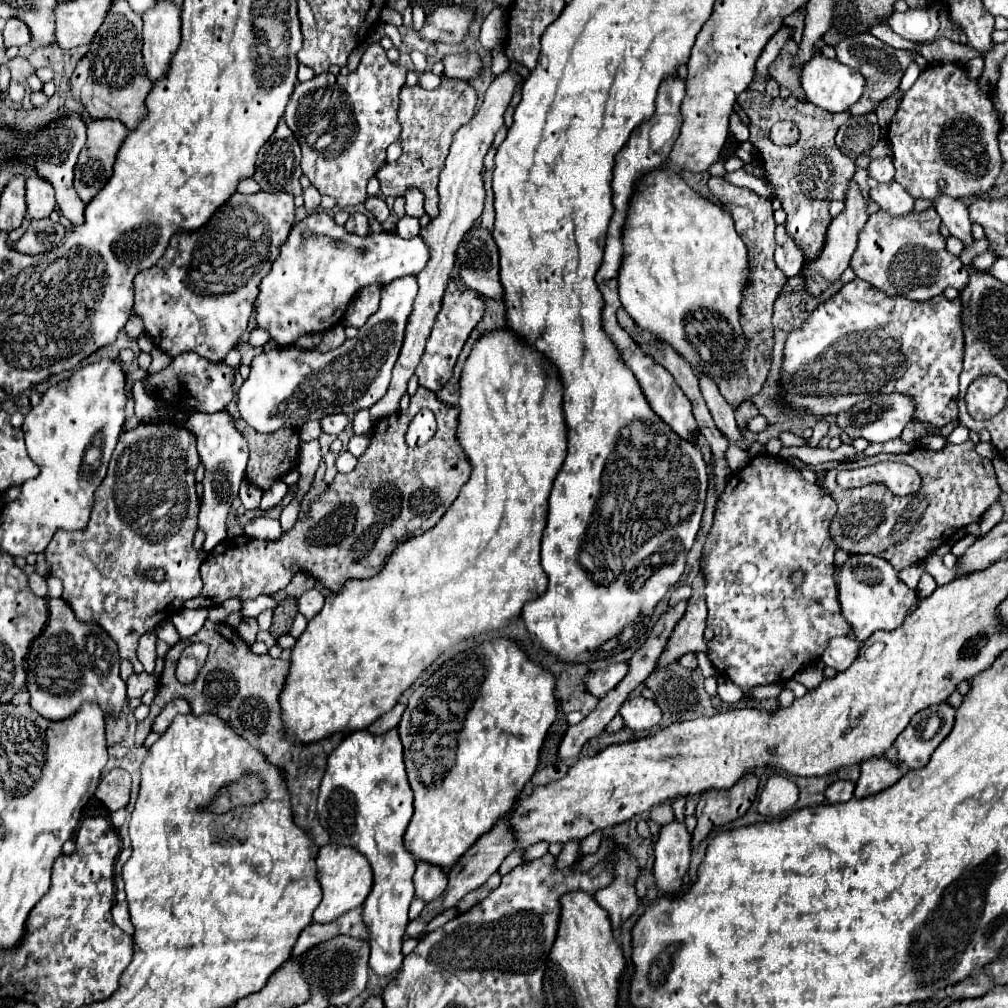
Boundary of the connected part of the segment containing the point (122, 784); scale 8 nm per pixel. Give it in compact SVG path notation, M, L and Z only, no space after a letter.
M115 768L101 778L101 782L95 790L95 796L113 812L113 810L127 806L129 790L131 790L129 772L125 772L123 768Z

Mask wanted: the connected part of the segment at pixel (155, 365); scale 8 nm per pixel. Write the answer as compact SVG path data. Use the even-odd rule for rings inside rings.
M154 348L150 354L152 356L152 362L148 368L150 374L160 372L161 369L166 368L173 360L169 355L161 352L159 348Z

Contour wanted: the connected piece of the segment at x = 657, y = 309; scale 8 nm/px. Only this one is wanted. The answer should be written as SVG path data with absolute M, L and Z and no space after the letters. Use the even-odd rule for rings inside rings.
M663 168L651 170L651 174L647 174L647 178L643 178L643 186L639 186L639 190L635 192L635 198L631 198L631 210L627 210L627 226L623 226L623 260L619 266L617 280L619 280L621 306L627 310L627 314L637 322L637 326L641 330L647 330L647 332L655 334L657 338L669 342L691 364L693 372L703 372L715 380L721 380L723 374L735 372L741 368L739 358L747 346L747 340L745 340L741 324L739 324L739 302L741 302L741 292L747 284L747 248L733 226L731 214L723 206L701 198L695 190L691 190L687 186L687 182L683 178L675 178L675 174L667 174L667 170L663 170ZM685 324L691 324L691 330L699 330L699 342L693 342L693 338L689 338Z

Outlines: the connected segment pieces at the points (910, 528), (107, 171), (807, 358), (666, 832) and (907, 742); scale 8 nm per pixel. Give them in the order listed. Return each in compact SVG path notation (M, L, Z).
M971 440L957 446L945 444L939 452L921 448L899 456L887 456L887 460L913 466L921 476L919 492L911 494L911 498L895 498L895 494L879 484L845 490L837 484L835 476L841 470L849 470L849 462L841 462L839 468L829 470L823 488L837 502L837 514L829 526L829 534L837 548L849 554L879 556L895 566L895 570L923 562L933 548L945 544L957 530L977 522L1001 494L991 460L981 458Z
M109 118L107 120L93 120L87 126L87 144L79 152L79 160L75 164L75 180L73 180L73 186L83 202L89 202L107 184L107 180L113 172L115 156L117 156L127 134L129 134L129 130L121 122L109 120Z
M855 278L849 284L845 284L837 294L833 294L831 298L827 298L821 306L815 308L815 312L809 314L809 318L799 326L793 328L785 340L785 350L783 350L783 364L781 364L781 398L783 398L783 406L789 408L789 412L793 416L799 414L807 414L807 416L817 416L817 418L825 418L825 416L835 416L843 410L847 410L849 406L859 402L859 396L867 396L873 398L875 394L891 394L891 392L899 392L899 394L907 394L915 398L915 414L913 414L913 422L925 422L925 424L933 424L933 426L947 426L949 422L957 420L959 408L957 408L957 400L959 400L959 374L963 370L963 306L959 302L959 298L955 300L947 300L943 294L925 300L925 302L917 302L917 300L907 300L907 298L891 298L887 294L883 294L883 290Z
M673 820L661 826L655 842L655 866L653 874L657 886L665 892L675 892L689 868L691 858L691 834L685 822Z
M947 702L929 706L915 714L909 726L895 740L899 762L907 768L927 766L935 748L947 738L955 724L955 708Z

